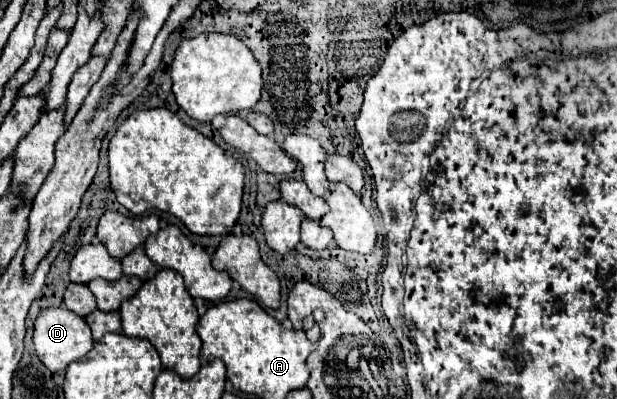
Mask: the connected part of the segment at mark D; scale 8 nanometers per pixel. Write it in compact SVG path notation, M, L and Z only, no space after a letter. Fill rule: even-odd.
M64 306L58 308L46 308L38 314L34 322L34 346L36 356L42 360L42 364L52 370L66 370L66 366L74 360L84 358L94 344L94 338L90 334L90 328L82 316L76 316L74 312L68 312Z

